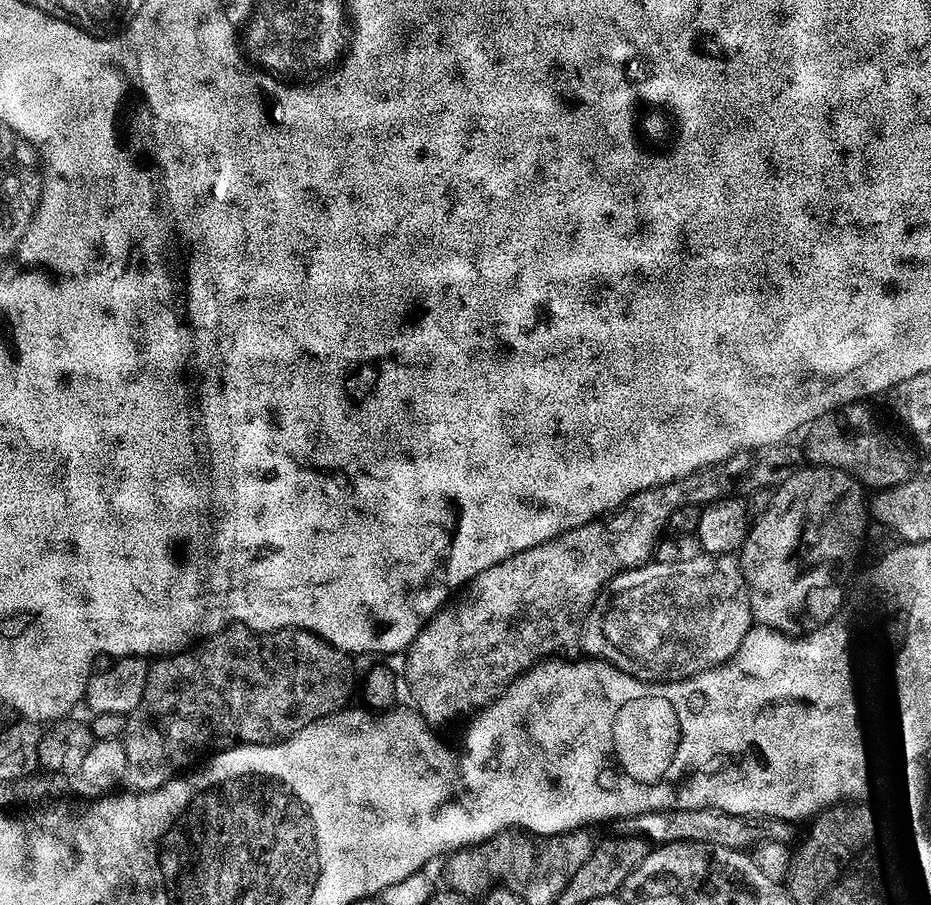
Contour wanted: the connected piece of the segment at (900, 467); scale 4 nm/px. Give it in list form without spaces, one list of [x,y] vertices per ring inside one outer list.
[[[864,402],[847,404],[822,418],[812,421],[803,433],[803,451],[813,465],[837,468],[860,481],[865,489],[889,490],[913,479],[912,460],[908,452],[876,421],[874,413]]]

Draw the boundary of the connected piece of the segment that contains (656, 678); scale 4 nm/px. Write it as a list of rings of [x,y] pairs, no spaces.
[[[699,554],[675,560],[673,564],[657,564],[655,562],[645,563],[637,568],[630,568],[626,572],[619,572],[613,580],[609,580],[603,588],[596,594],[596,599],[588,605],[583,613],[582,619],[578,624],[578,640],[584,647],[583,655],[588,658],[597,658],[603,660],[605,664],[610,664],[617,668],[619,672],[624,672],[632,676],[635,680],[643,680],[649,686],[663,686],[681,680],[688,680],[691,676],[696,676],[699,672],[704,672],[708,668],[717,668],[722,662],[726,662],[736,653],[742,638],[748,632],[750,627],[750,618],[747,613],[743,612],[736,606],[732,600],[724,597],[724,576],[720,573],[720,568],[715,559],[707,554]]]

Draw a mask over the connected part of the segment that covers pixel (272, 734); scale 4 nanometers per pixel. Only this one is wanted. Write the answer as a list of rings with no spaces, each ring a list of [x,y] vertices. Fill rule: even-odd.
[[[285,630],[263,634],[240,634],[244,636],[228,635],[210,636],[207,640],[197,643],[191,648],[185,648],[182,652],[173,652],[170,656],[159,657],[149,667],[146,690],[142,690],[142,702],[138,702],[136,709],[128,713],[122,735],[126,750],[126,762],[128,763],[126,780],[129,785],[132,783],[136,787],[133,789],[137,793],[158,790],[167,780],[173,780],[189,766],[195,765],[209,751],[209,749],[207,750],[208,747],[212,747],[212,750],[223,750],[235,748],[238,744],[275,744],[277,740],[284,740],[288,736],[293,736],[295,732],[302,730],[302,726],[310,726],[310,722],[323,716],[332,715],[341,707],[340,695],[344,692],[344,680],[340,677],[341,657],[335,648],[325,644],[323,640],[313,636],[311,632]]]

